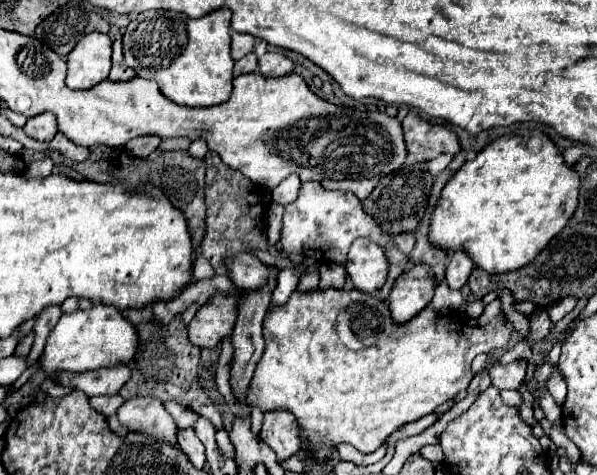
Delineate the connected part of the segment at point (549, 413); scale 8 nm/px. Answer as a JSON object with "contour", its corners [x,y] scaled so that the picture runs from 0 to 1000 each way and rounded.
{"contour":[[[910,825],[906,859],[910,859],[910,867],[913,867],[913,880],[916,880],[923,893],[930,893],[930,888],[940,884],[940,855],[923,838],[920,825]]]}

